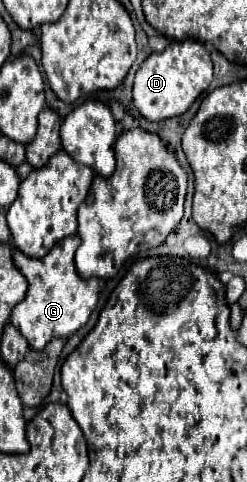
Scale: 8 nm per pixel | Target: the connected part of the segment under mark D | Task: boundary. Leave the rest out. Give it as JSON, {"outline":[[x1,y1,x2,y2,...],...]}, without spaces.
{"outline":[[171,41,165,51,151,53,135,73,133,103,149,121,163,121,183,115,193,101,209,87,213,79,213,63,201,41]]}

